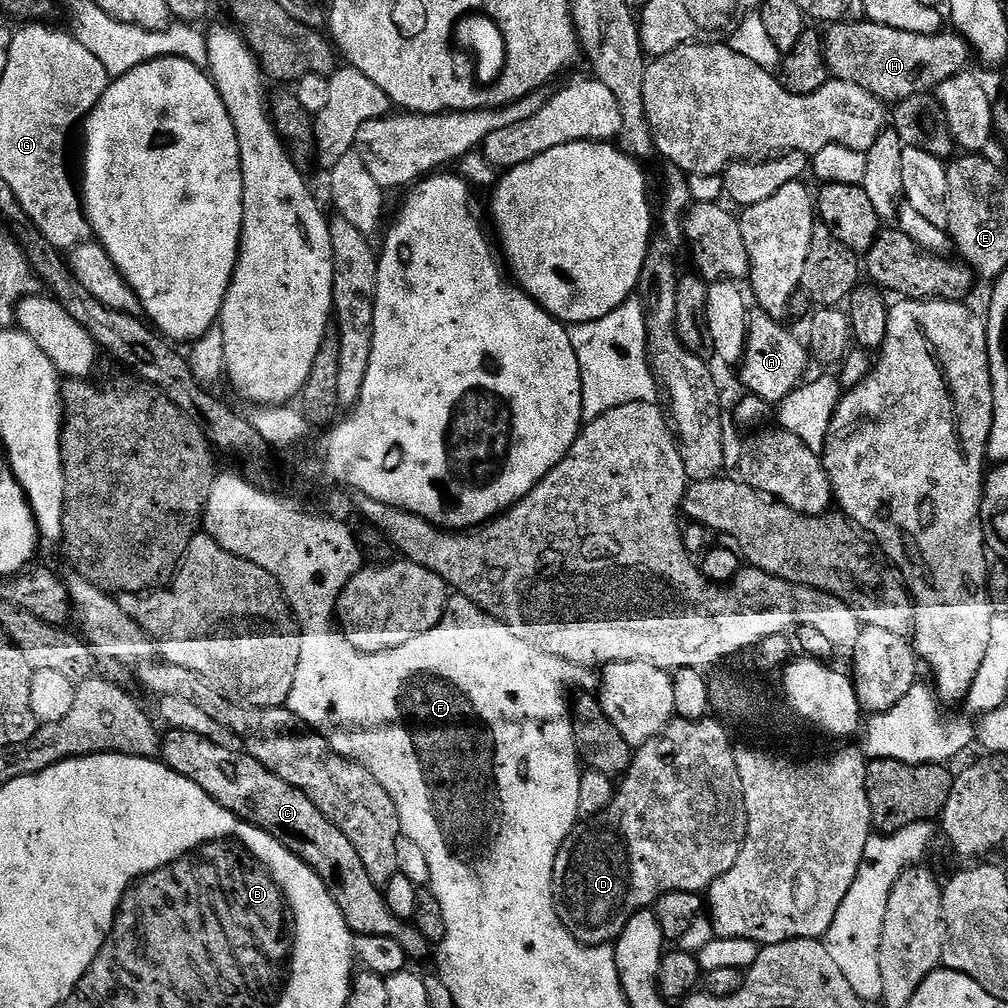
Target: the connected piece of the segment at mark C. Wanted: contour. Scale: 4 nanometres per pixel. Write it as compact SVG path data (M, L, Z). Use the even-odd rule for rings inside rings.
M168 728L160 741L159 759L170 770L182 774L182 778L190 778L194 786L202 786L218 806L230 810L230 814L247 824L261 828L282 842L286 850L309 864L328 885L346 918L346 926L350 926L357 937L384 936L398 942L409 961L420 960L427 954L428 944L415 928L417 925L390 914L381 885L375 884L370 874L366 874L366 866L358 850L354 850L354 842L350 842L350 838L346 838L346 834L342 834L342 830L338 830L338 826L334 826L334 822L310 802L305 792L266 770L262 762L240 748L218 746L218 742L210 742L210 738L202 738L202 734L190 734L190 730Z

